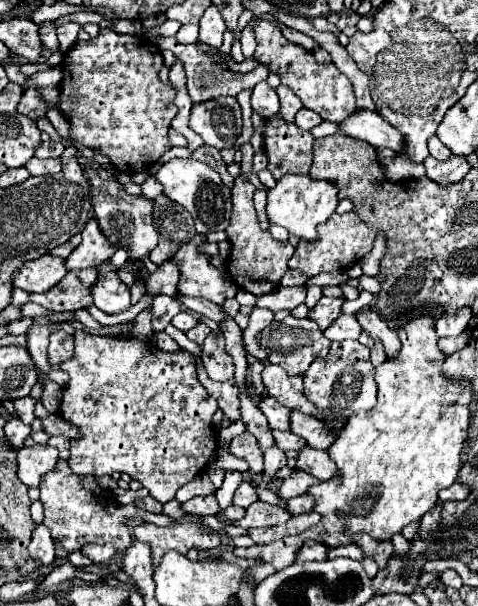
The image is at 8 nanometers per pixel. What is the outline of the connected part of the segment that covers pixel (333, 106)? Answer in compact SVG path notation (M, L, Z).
M254 19L252 29L254 29L256 43L258 43L254 59L270 65L270 71L282 79L282 85L290 87L300 97L300 101L304 103L306 109L316 111L324 121L336 121L336 123L344 121L346 117L350 117L356 111L356 97L352 91L352 83L344 75L340 75L340 71L336 71L334 63L328 63L328 65L316 63L312 53L308 53L300 45L288 43L282 37L278 25L274 25L270 21Z

